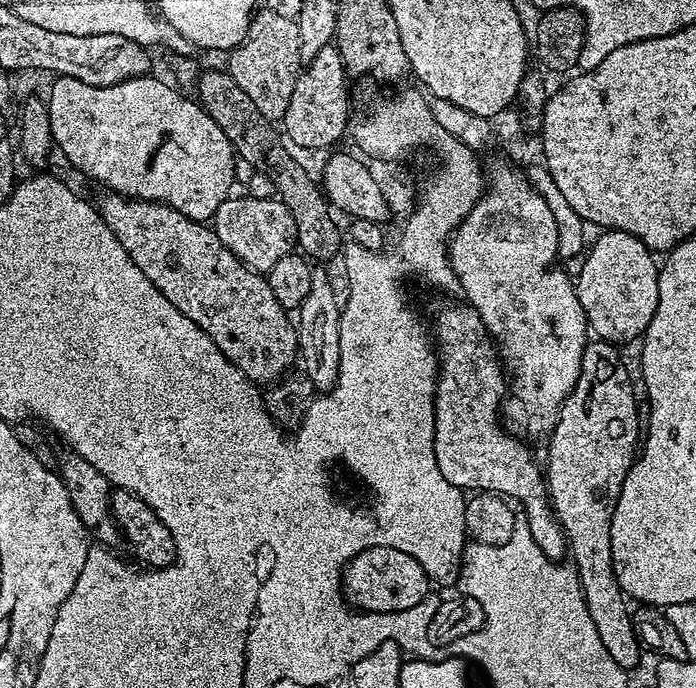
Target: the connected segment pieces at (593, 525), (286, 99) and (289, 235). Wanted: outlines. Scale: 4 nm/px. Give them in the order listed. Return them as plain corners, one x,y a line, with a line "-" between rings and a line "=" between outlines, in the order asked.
593,339
584,347
578,382
574,390
570,390
558,414
558,422
553,426
546,440
548,443
546,483
552,511
555,512
556,521
564,531
564,539
568,541
570,564
576,570
576,577
582,586
582,594
586,598
586,610
590,610
590,618
598,630
598,638
602,638
602,646
606,646
606,654
614,658
619,668
632,670
640,660
642,645
632,625
629,601
612,569
610,526
614,518
618,494
622,494
622,482
632,468
632,461
638,455
638,441
642,436
642,416
641,413
640,416
636,413
636,392
632,389
632,376
628,373
620,352
621,349
617,345
609,344
607,340
=
266,6
261,7
253,15
246,38
227,53
226,59
230,78
234,78
238,87
250,97
250,102
254,102
258,114
273,122
283,121
286,106
290,106
290,98
294,95
294,82
300,77
302,67
296,21
285,18
283,14
274,14
274,10
=
247,194
233,195
218,206
216,215
210,221
210,227
216,237
248,268
266,274
287,252
297,247
294,214
286,210
281,200
275,198
254,198

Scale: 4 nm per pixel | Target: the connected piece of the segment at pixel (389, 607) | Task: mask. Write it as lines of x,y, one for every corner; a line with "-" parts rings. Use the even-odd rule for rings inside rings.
374,546
362,550
354,559
348,561
342,573
342,591
344,599
349,605
358,606
362,612
396,612
410,610
412,606
417,606
430,595
430,577
426,574
426,570
422,570
422,566
418,566
418,562
414,562
414,558
410,558
410,554
406,554
397,548
390,546

